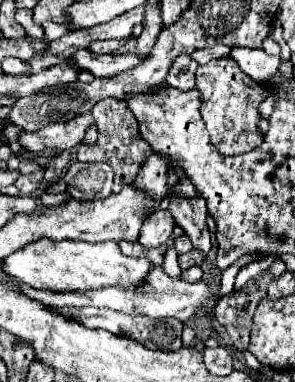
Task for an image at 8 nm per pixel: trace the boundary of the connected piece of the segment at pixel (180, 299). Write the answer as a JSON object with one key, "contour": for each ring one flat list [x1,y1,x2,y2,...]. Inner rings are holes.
{"contour":[[153,266,153,270,149,272,149,280,145,280,143,288,135,288,135,290,101,288,101,290,91,290,91,292,53,292,53,290,35,290,35,288,29,288,27,284,21,284,21,290,29,298,39,300,47,306,69,306,69,308,97,306,97,308,113,308,113,310,119,310,119,312,125,312,131,316,137,316,137,314,145,314,151,318,173,316,183,322,189,320,199,308,207,308,207,312,213,312,213,308,221,300,219,292,213,292,211,286,205,284,205,280,199,280,195,284,189,284,185,280,175,280,165,274,163,266]]}

